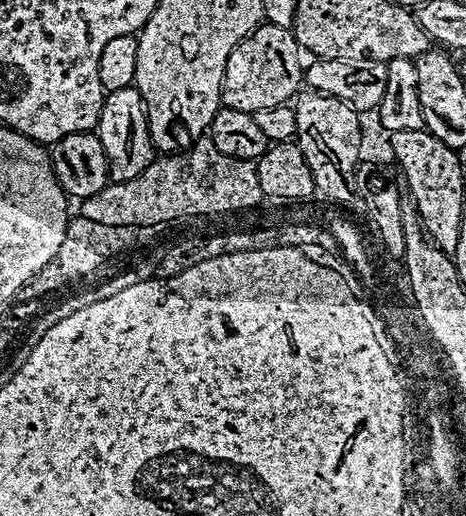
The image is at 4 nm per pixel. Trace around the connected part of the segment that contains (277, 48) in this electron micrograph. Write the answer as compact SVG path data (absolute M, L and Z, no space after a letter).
M265 21L251 35L243 38L227 55L225 65L223 67L223 99L231 107L232 110L241 113L252 113L261 108L278 105L282 101L290 100L289 98L295 91L291 85L291 73L297 65L297 53L299 46L295 40L295 36L290 30L285 30L279 26L280 24Z

